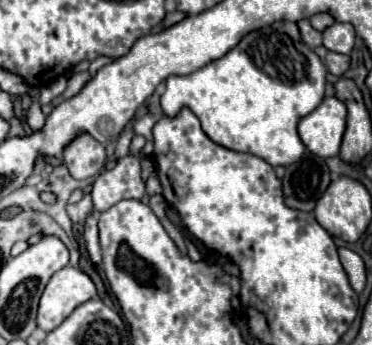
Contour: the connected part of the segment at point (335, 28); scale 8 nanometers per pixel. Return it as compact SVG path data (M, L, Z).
M333 23L323 31L323 45L335 53L351 53L355 45L355 29L349 23Z

